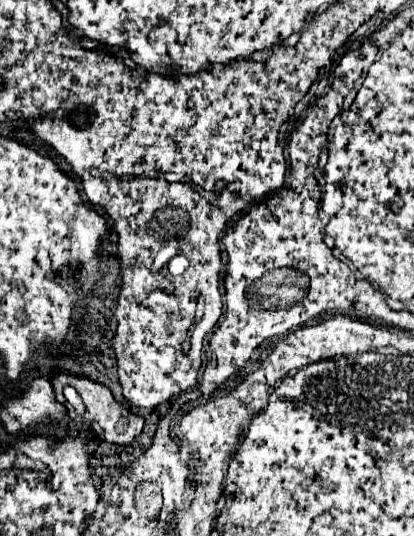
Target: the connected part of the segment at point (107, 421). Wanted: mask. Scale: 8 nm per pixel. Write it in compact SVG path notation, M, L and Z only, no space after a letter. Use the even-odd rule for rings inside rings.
M54 374L52 386L54 392L56 392L56 399L58 402L62 402L64 406L68 404L63 394L63 388L66 385L76 388L76 392L80 394L80 398L82 398L82 402L86 406L86 414L84 416L79 416L73 410L68 410L67 414L71 419L76 420L76 424L80 424L82 428L92 430L100 440L104 440L108 444L116 444L116 446L130 446L142 434L142 430L144 430L144 418L136 416L134 412L130 412L128 408L124 408L122 404L118 404L106 386L96 384L96 382L88 380L88 378L72 376L72 374Z

